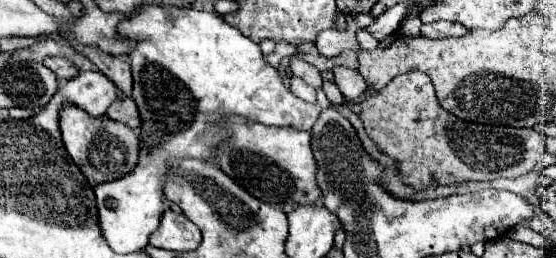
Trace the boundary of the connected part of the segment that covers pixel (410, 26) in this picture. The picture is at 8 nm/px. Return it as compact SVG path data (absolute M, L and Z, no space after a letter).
M410 16L410 18L402 24L402 34L406 34L406 36L418 36L418 34L420 34L420 26L422 26L420 18L418 18L418 16Z

